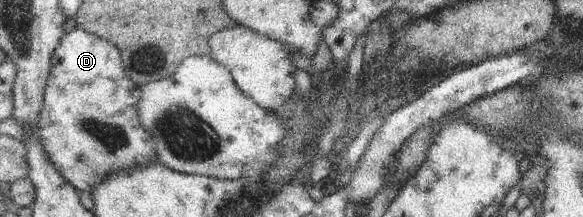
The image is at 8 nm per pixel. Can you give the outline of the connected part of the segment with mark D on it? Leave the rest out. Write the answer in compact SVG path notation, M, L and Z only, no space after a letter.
M79 27L63 36L58 51L54 53L38 121L38 135L50 160L68 183L71 182L79 191L88 191L91 194L94 186L98 186L110 174L127 170L138 161L157 161L156 145L139 117L141 100L142 89L126 72L122 52L117 45Z

